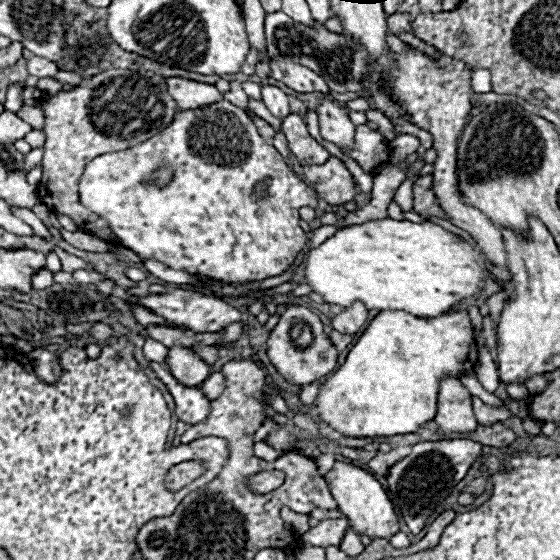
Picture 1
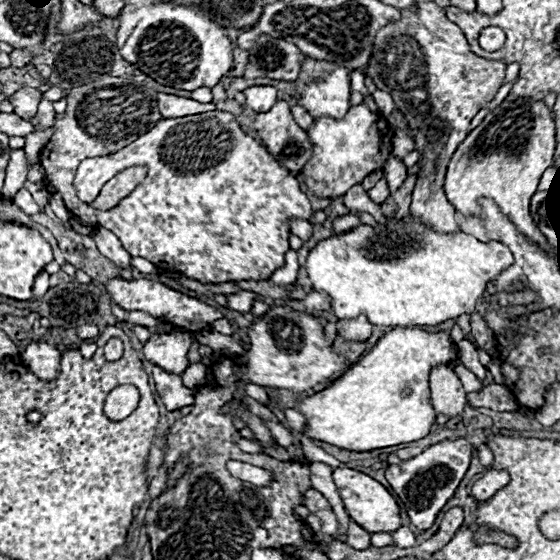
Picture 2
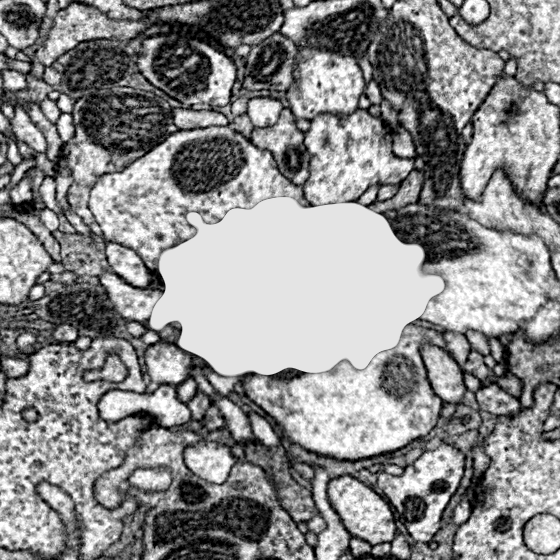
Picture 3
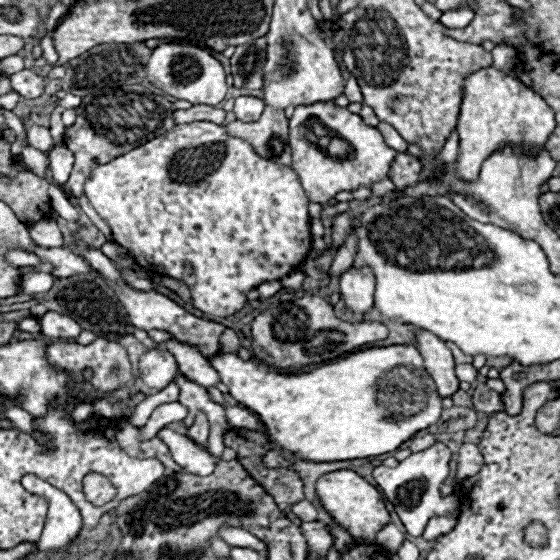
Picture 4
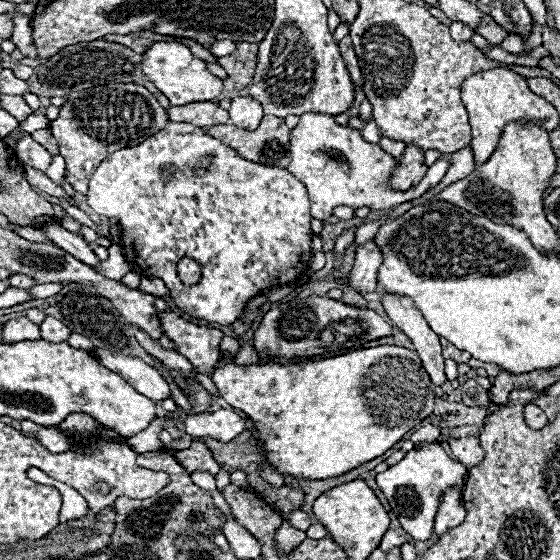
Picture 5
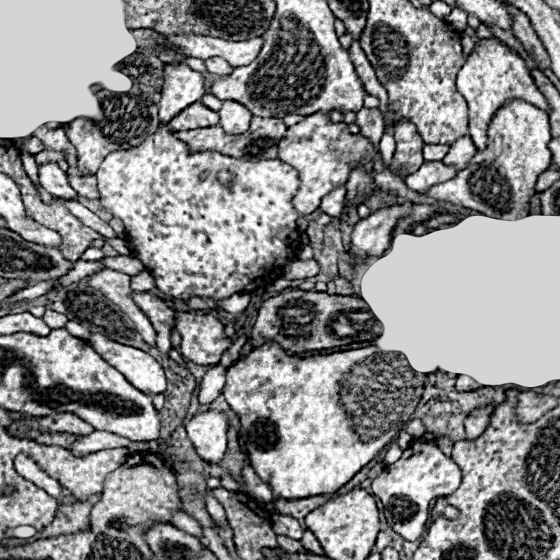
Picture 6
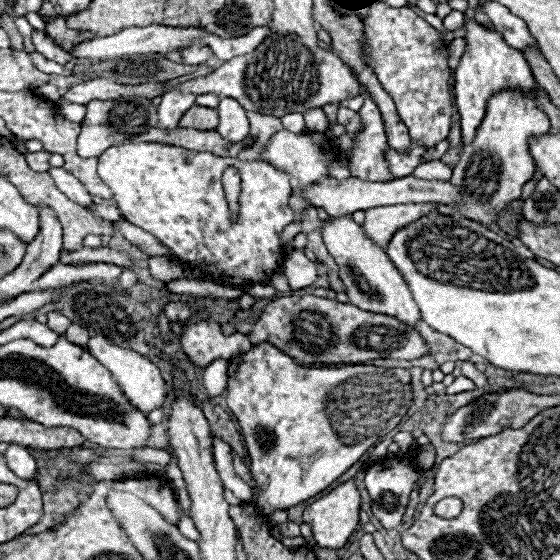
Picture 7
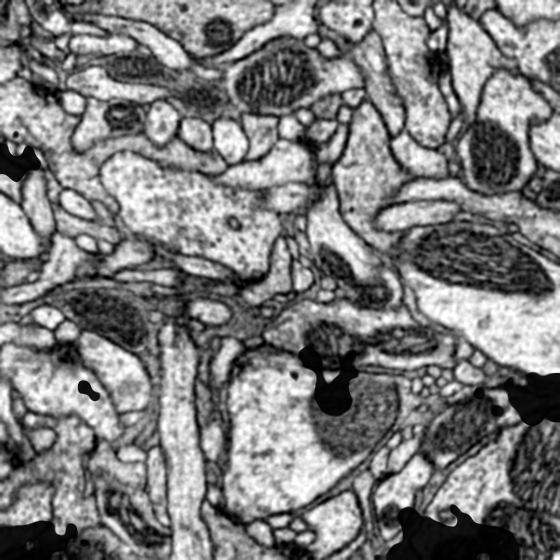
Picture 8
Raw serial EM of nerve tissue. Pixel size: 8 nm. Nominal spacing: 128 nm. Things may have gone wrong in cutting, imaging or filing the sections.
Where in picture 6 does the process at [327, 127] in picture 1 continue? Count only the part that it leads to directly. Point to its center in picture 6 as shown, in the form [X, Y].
[302, 71]

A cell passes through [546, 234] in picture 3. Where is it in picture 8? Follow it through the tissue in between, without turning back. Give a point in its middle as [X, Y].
[496, 155]

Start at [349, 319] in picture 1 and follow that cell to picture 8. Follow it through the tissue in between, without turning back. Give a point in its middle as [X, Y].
[398, 218]

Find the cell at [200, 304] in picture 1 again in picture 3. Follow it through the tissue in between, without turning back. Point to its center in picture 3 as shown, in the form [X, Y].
[144, 306]

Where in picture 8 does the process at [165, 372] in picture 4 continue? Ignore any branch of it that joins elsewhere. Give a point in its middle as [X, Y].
[122, 371]

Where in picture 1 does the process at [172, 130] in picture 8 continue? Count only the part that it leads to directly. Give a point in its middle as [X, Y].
[193, 25]

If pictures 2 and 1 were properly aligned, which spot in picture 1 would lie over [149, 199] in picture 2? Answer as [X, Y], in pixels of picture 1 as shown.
[178, 205]

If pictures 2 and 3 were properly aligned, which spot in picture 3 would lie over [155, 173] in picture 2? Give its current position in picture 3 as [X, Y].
[172, 185]

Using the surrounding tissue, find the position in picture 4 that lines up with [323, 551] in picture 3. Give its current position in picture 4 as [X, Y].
[315, 533]

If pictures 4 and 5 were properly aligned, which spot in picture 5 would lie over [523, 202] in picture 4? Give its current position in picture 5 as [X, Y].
[532, 198]

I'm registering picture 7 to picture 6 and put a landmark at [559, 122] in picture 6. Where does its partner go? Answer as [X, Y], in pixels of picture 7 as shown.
[555, 128]

